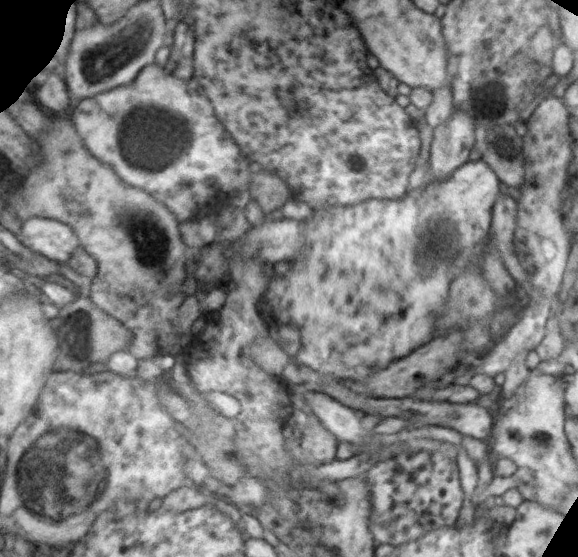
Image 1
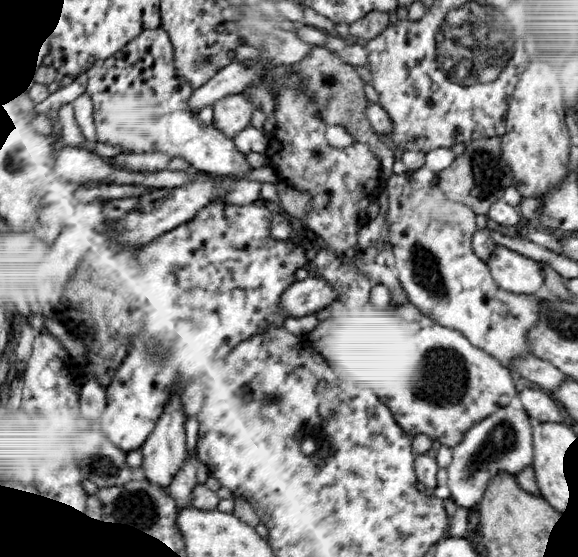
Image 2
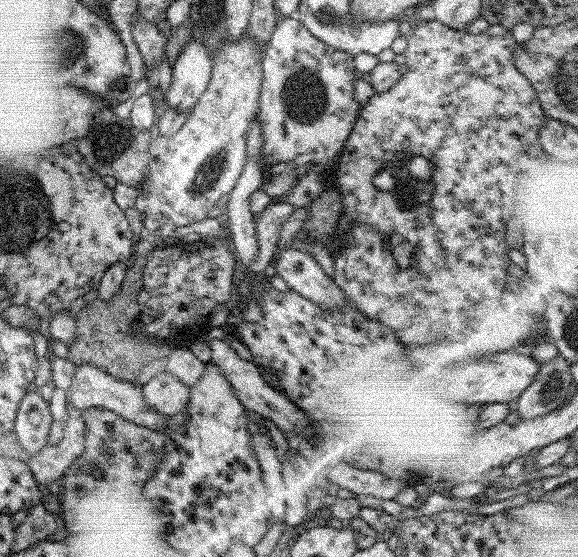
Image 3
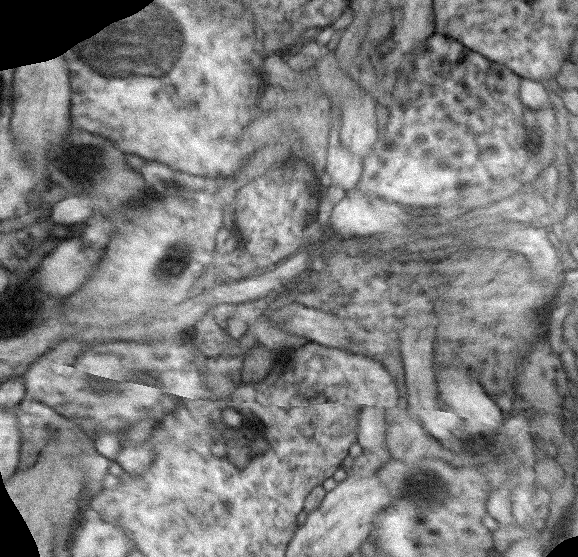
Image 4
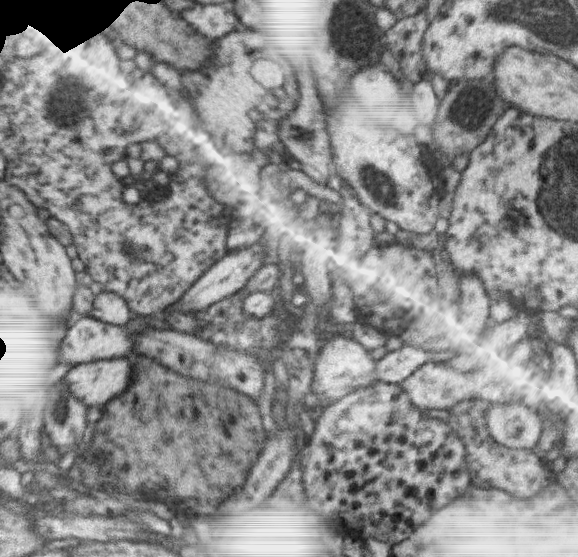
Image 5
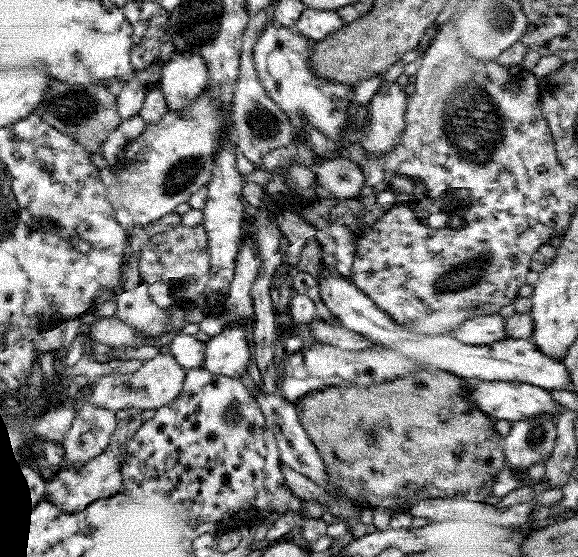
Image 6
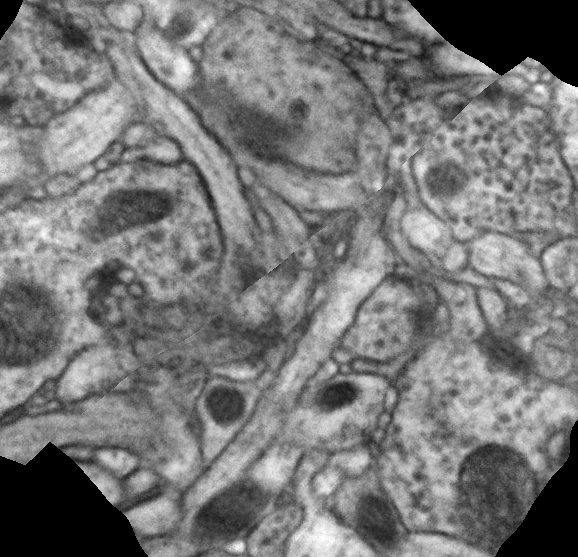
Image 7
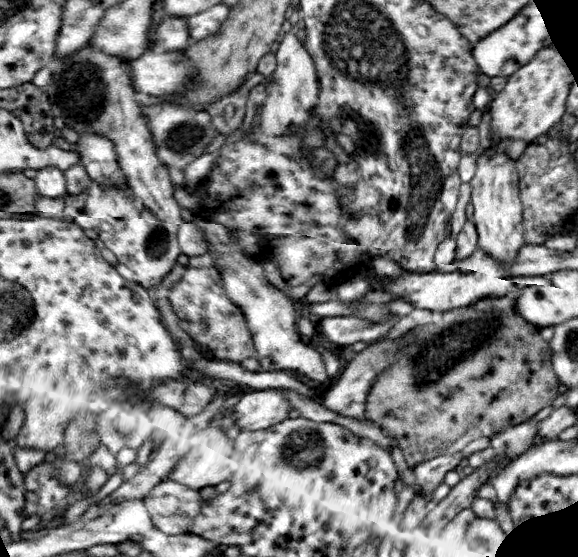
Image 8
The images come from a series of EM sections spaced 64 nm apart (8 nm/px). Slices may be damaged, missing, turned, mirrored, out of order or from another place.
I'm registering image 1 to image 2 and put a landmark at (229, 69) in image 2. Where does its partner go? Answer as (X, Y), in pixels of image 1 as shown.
(312, 486)

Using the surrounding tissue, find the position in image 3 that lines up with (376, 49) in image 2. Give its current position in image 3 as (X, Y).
(51, 301)

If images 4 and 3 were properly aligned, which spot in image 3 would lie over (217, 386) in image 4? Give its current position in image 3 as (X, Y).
(327, 159)

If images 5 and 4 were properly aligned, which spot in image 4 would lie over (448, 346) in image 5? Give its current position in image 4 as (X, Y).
(322, 120)

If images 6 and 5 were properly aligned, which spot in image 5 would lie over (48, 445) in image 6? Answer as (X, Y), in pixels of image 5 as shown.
(555, 430)

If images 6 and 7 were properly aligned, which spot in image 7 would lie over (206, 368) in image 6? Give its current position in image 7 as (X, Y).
(444, 230)

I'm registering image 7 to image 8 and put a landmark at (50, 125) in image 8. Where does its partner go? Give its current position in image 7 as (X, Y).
(276, 512)

